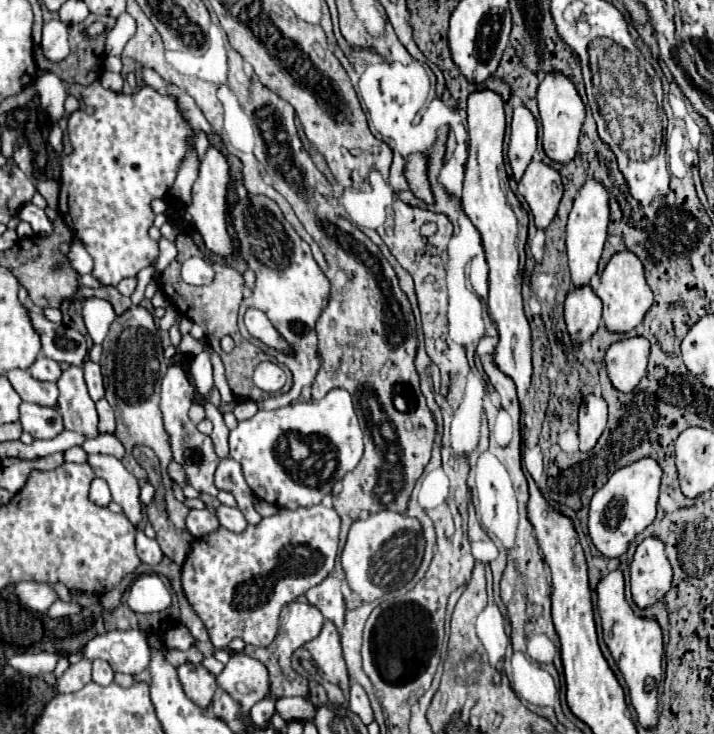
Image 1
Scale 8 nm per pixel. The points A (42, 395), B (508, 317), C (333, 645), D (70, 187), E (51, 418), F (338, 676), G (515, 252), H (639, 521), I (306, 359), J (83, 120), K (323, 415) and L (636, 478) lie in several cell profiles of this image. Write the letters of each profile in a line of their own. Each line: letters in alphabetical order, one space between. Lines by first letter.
A
B G
C F
D J
E
H L
I
K

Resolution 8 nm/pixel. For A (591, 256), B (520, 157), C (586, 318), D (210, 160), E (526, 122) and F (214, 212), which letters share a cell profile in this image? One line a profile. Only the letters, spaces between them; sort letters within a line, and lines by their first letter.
A
B E
C
D F

